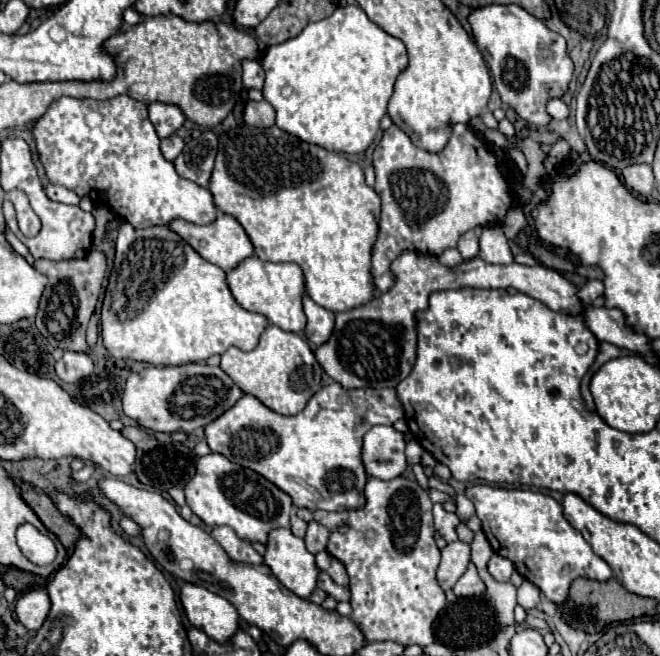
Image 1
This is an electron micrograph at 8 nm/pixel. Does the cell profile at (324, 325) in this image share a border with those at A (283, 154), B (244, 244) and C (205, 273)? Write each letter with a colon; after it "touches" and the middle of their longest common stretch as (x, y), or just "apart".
A: touches (319, 304)
B: apart
C: apart

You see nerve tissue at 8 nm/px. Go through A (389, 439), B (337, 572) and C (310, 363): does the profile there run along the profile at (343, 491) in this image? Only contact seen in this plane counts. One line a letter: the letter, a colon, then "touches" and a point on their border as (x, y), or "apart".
A: touches (362, 445)
B: apart
C: touches (276, 411)

